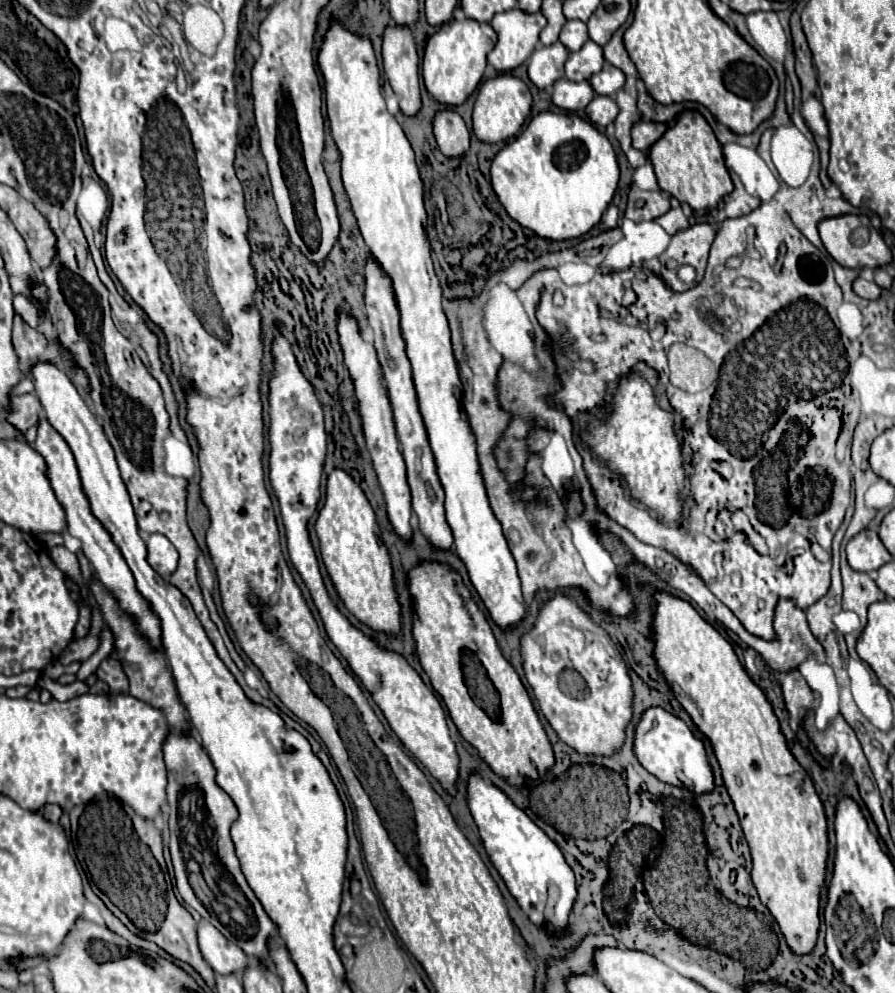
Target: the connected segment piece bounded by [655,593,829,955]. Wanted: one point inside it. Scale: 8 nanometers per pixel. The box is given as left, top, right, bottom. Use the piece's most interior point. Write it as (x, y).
(783, 820)

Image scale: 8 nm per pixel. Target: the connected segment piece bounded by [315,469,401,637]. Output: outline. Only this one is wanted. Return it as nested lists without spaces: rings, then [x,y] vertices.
[[[341,469],[327,477],[327,499],[317,517],[315,531],[321,543],[321,559],[343,605],[367,627],[389,637],[401,635],[401,605],[393,583],[387,547],[381,541],[375,513],[361,487]]]

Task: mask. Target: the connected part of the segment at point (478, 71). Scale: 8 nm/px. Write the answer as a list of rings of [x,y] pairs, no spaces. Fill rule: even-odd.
[[[473,19],[453,21],[451,25],[443,25],[435,35],[429,37],[425,55],[423,55],[423,83],[429,95],[439,101],[441,105],[455,107],[465,103],[465,99],[477,89],[483,71],[485,71],[485,57],[495,47],[497,33],[489,23],[479,23]]]

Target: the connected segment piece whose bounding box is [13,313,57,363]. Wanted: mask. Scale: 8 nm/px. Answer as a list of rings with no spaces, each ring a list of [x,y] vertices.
[[[17,313],[13,317],[13,345],[15,351],[23,361],[39,361],[39,359],[55,359],[57,351],[47,341],[47,337],[39,331],[29,327]]]

